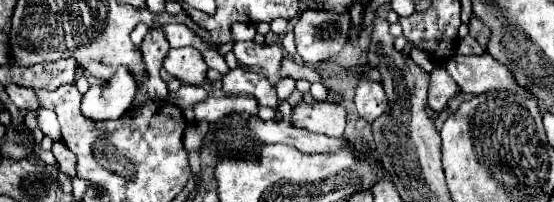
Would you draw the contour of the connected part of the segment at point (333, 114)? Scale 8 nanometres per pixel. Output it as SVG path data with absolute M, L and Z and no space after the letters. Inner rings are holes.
M300 100L292 106L292 124L316 134L340 138L346 126L346 110L326 100L312 104Z

